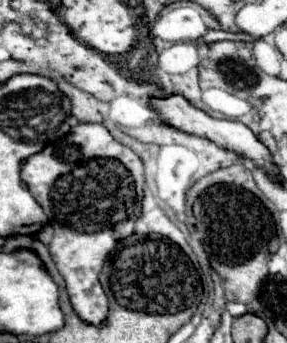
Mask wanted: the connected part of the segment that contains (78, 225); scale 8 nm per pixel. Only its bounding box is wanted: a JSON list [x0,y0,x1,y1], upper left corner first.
[22,123,144,325]

